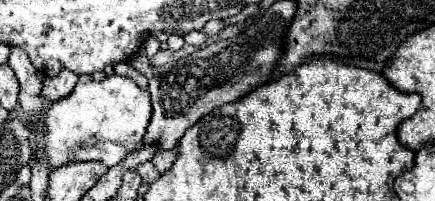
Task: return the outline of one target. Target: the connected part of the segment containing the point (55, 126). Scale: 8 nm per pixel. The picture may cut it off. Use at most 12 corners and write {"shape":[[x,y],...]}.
{"shape":[[130,78],[78,82],[26,122],[50,170],[116,166],[152,106]]}

